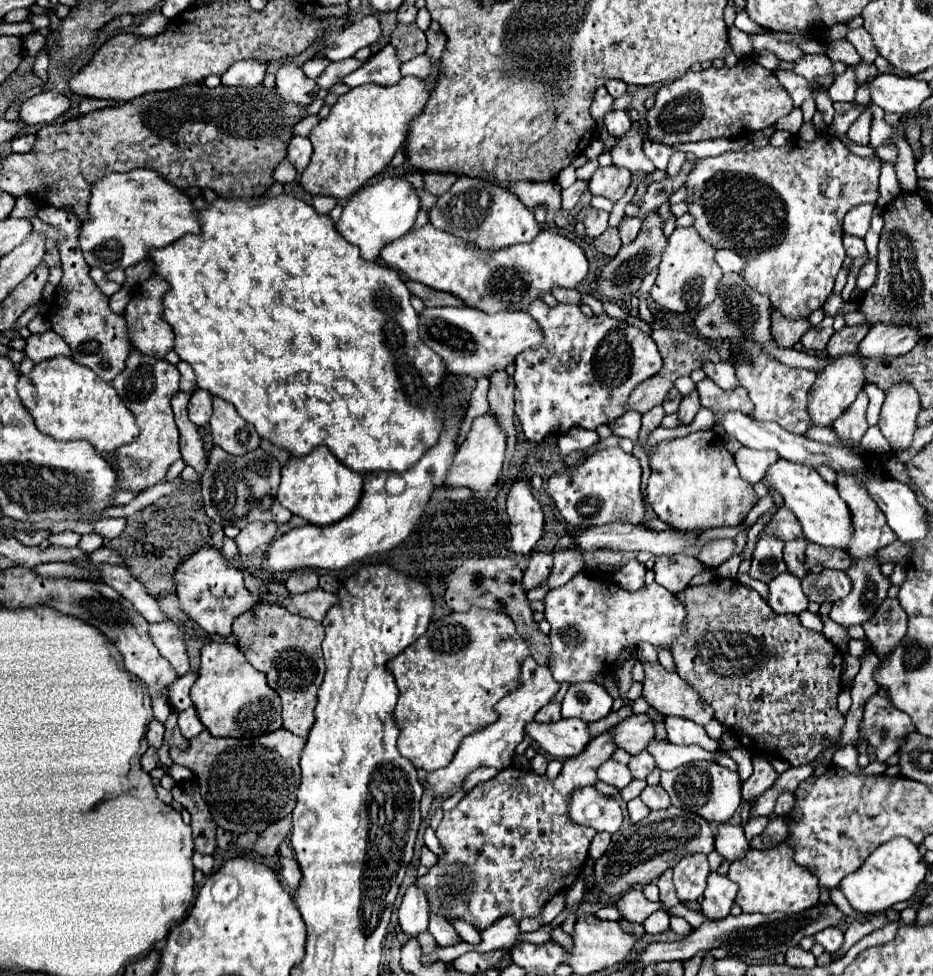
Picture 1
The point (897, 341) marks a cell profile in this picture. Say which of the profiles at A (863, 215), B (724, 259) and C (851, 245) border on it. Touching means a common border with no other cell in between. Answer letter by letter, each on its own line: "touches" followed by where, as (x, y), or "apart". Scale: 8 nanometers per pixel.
A: apart
B: apart
C: apart

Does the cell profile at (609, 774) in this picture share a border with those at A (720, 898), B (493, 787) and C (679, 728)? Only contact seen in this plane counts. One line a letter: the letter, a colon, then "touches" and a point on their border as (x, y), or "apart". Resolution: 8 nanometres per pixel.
A: apart
B: touches (599, 766)
C: apart

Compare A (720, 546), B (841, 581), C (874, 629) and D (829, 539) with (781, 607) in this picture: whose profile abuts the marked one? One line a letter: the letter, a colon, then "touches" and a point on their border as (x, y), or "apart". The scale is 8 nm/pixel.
A: apart
B: touches (803, 590)
C: apart
D: apart

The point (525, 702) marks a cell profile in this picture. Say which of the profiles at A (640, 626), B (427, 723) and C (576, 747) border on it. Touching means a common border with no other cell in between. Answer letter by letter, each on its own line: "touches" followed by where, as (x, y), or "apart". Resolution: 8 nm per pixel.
A: touches (552, 675)
B: touches (461, 743)
C: touches (526, 725)

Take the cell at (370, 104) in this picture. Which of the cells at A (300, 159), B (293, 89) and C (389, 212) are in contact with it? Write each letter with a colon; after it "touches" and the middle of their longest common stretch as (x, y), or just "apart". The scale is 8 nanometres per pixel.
A: touches (311, 154)
B: apart
C: touches (362, 187)

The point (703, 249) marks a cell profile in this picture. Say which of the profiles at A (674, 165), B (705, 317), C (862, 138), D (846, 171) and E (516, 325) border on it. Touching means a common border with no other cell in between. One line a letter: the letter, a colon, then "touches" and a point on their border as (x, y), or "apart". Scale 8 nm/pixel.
A: apart
B: touches (715, 296)
C: apart
D: touches (703, 238)
E: apart

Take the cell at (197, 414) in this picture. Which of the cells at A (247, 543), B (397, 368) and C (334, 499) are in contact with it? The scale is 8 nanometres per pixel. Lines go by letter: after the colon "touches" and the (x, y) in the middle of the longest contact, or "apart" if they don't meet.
A: apart
B: touches (205, 389)
C: apart

